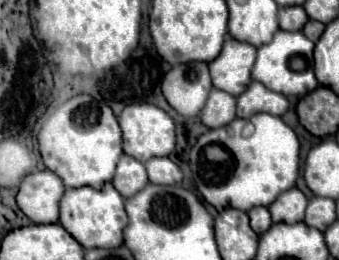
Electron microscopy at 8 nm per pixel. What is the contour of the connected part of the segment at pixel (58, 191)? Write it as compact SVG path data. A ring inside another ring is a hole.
M36 170L24 176L16 202L34 224L52 224L58 222L58 202L64 190L62 180L54 172Z

